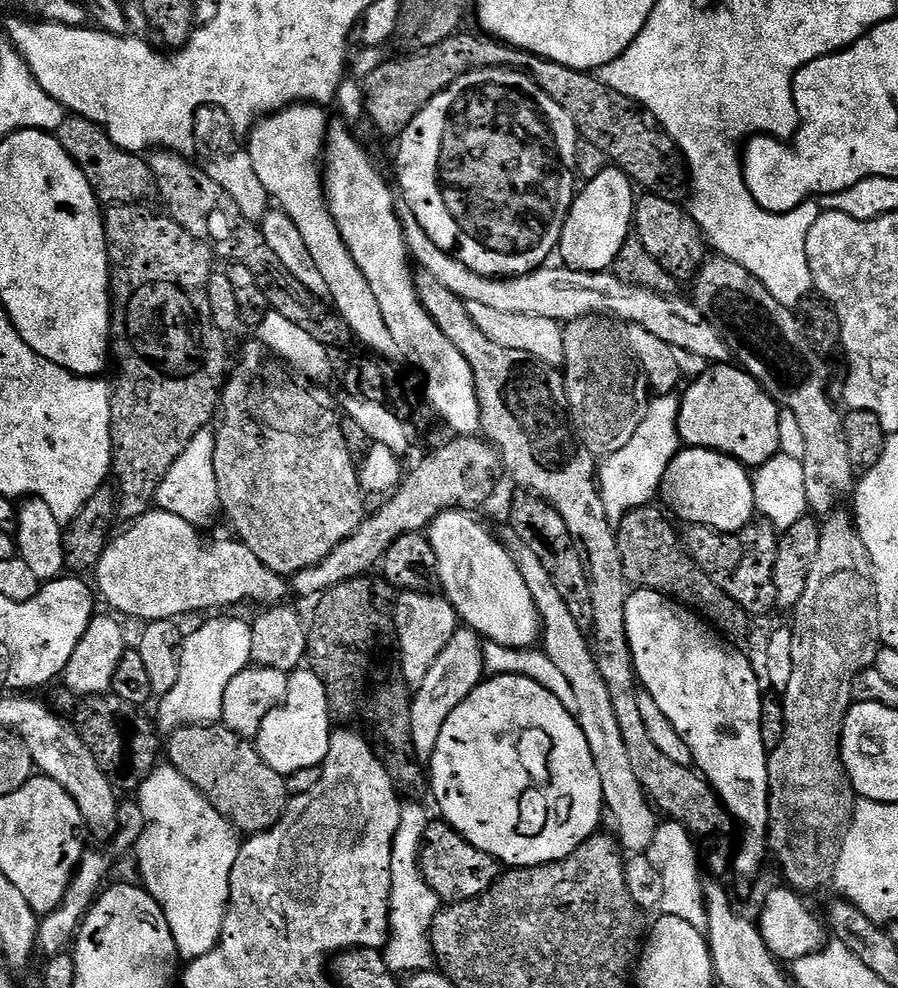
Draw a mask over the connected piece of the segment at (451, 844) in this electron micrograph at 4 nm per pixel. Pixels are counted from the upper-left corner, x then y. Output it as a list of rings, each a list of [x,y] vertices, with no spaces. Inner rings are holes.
[[[443,818],[433,819],[424,831],[424,837],[420,840],[420,873],[434,890],[434,894],[445,905],[458,904],[461,900],[473,900],[482,895],[502,875],[502,865],[490,854],[478,850],[458,830],[454,830]]]

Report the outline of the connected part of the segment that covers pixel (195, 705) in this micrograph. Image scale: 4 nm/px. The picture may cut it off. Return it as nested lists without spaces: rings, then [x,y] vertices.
[[[220,620],[217,624],[204,624],[197,632],[183,637],[180,649],[180,669],[178,682],[174,682],[174,690],[159,697],[161,733],[170,734],[183,724],[219,724],[224,719],[222,714],[222,698],[226,698],[226,686],[230,686],[230,678],[234,678],[242,669],[252,664],[252,625],[244,620]]]

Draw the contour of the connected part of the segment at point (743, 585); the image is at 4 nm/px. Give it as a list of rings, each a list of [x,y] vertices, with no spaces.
[[[753,522],[740,532],[716,532],[713,528],[703,528],[700,524],[685,527],[682,532],[684,549],[742,606],[749,617],[764,616],[776,608],[774,590],[774,558],[778,554],[780,536],[777,529],[767,522]]]

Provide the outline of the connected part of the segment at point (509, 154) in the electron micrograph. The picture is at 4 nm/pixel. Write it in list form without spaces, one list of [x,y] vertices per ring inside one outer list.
[[[478,68],[471,72],[462,74],[458,77],[452,85],[448,88],[442,90],[441,93],[437,94],[432,101],[429,102],[424,109],[414,118],[405,130],[398,137],[398,143],[400,145],[396,148],[396,180],[395,183],[398,185],[399,195],[402,197],[404,195],[404,200],[406,203],[407,211],[414,214],[414,218],[418,222],[418,226],[422,226],[422,230],[426,230],[426,234],[430,238],[430,242],[434,242],[434,246],[438,246],[447,252],[449,256],[453,256],[458,262],[462,262],[462,266],[466,266],[470,270],[474,270],[474,274],[479,276],[491,276],[493,278],[507,278],[509,276],[525,276],[527,272],[533,272],[535,268],[543,268],[549,263],[548,255],[555,253],[557,251],[558,245],[560,243],[560,235],[562,234],[562,226],[566,222],[568,217],[568,211],[572,209],[573,199],[578,191],[578,180],[574,175],[576,167],[574,166],[574,150],[576,149],[576,142],[578,139],[578,133],[574,122],[570,118],[570,114],[566,114],[566,110],[562,106],[558,106],[558,102],[554,102],[554,98],[550,98],[547,94],[539,88],[535,82],[532,81],[530,76],[522,74],[521,72],[516,72],[512,68]]]

